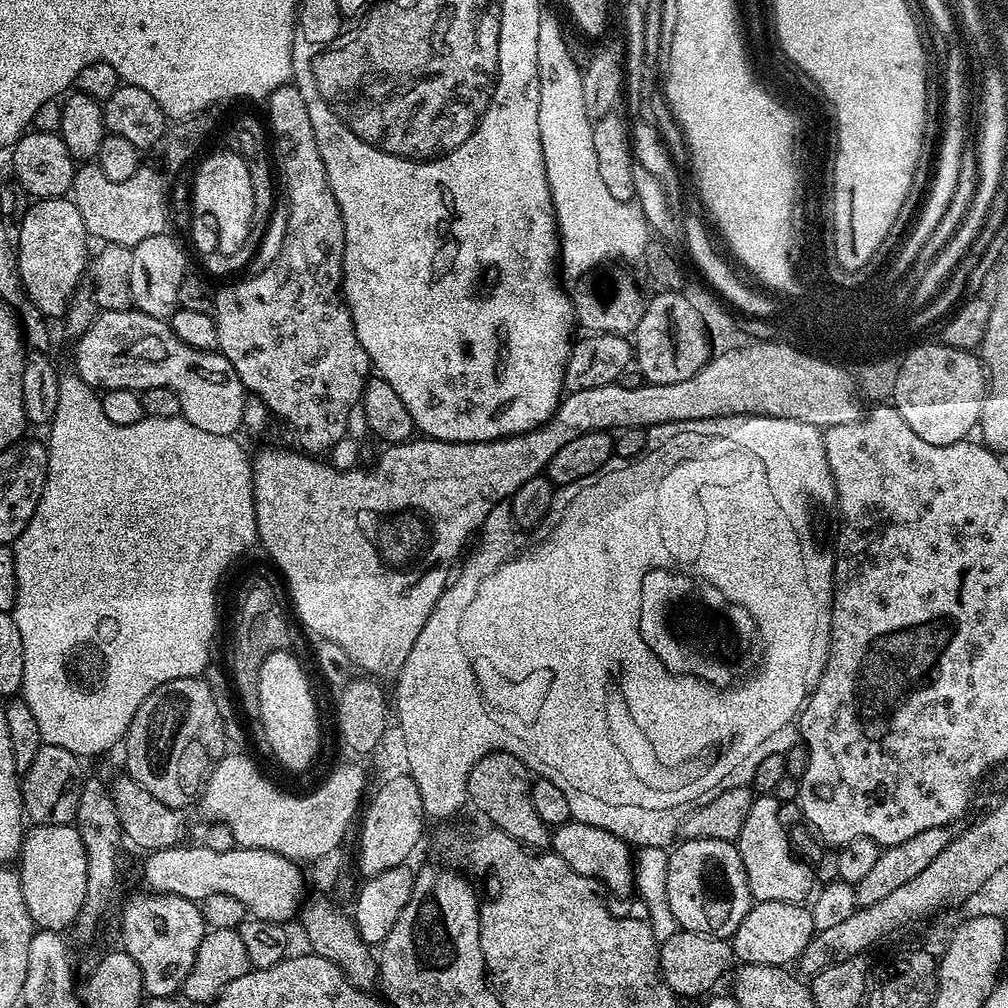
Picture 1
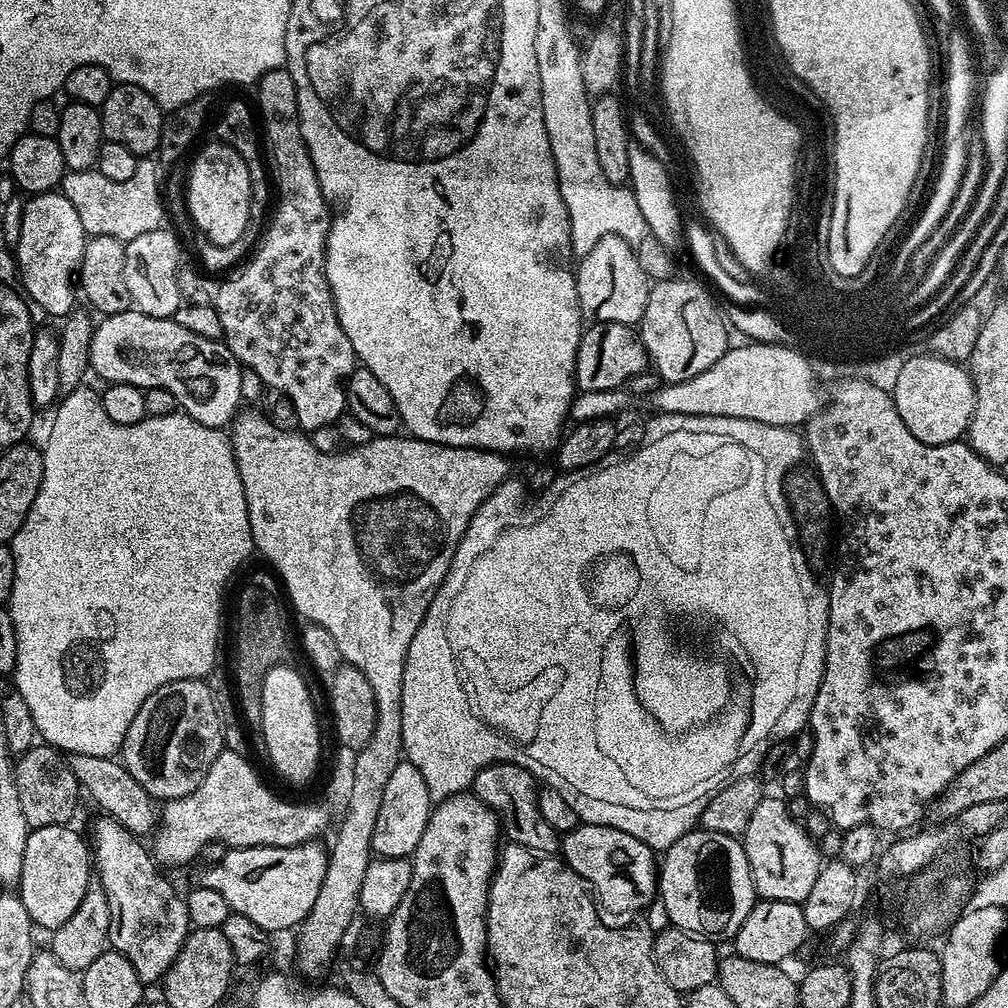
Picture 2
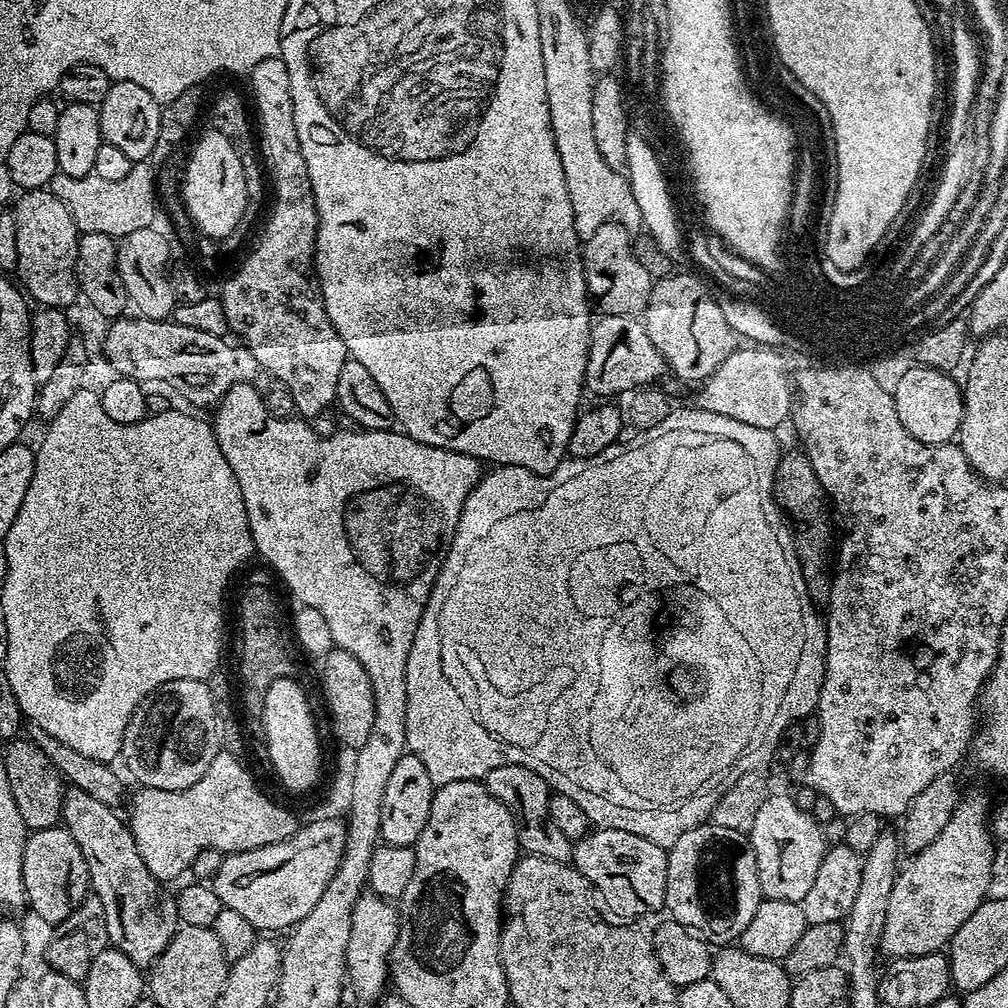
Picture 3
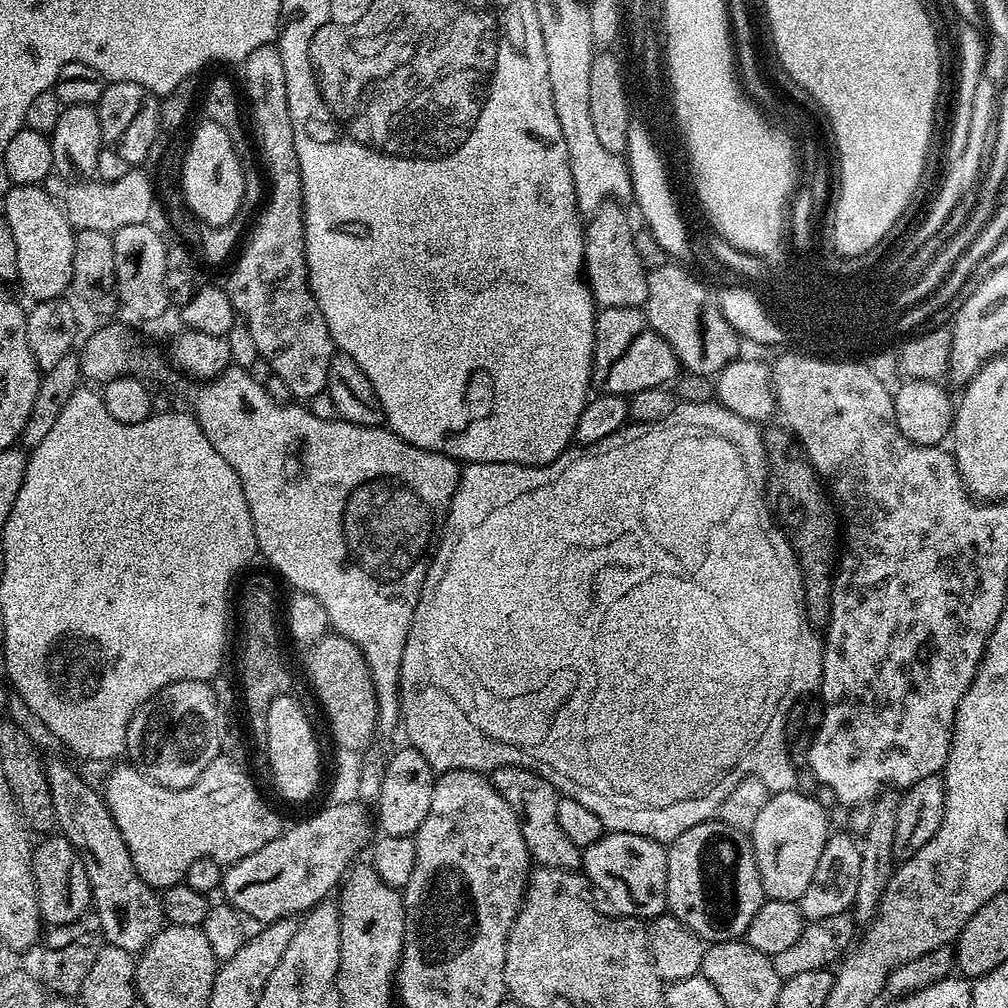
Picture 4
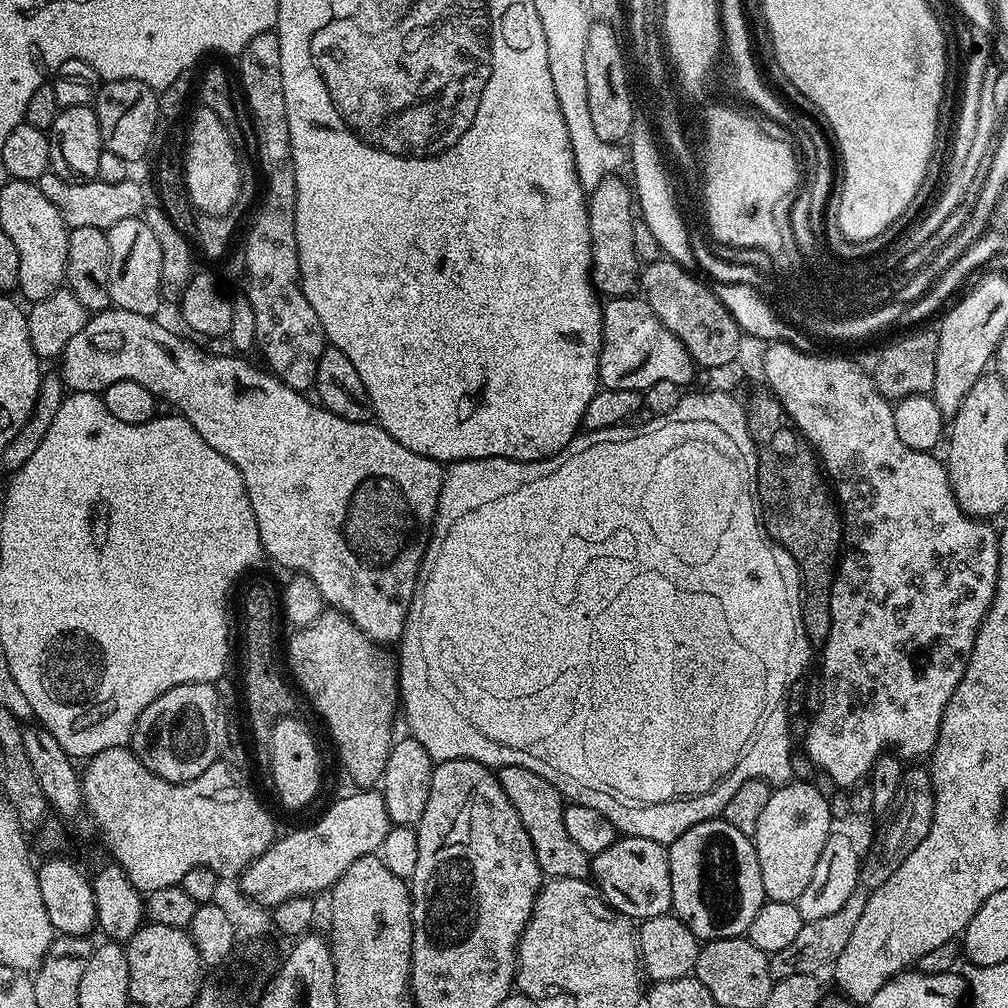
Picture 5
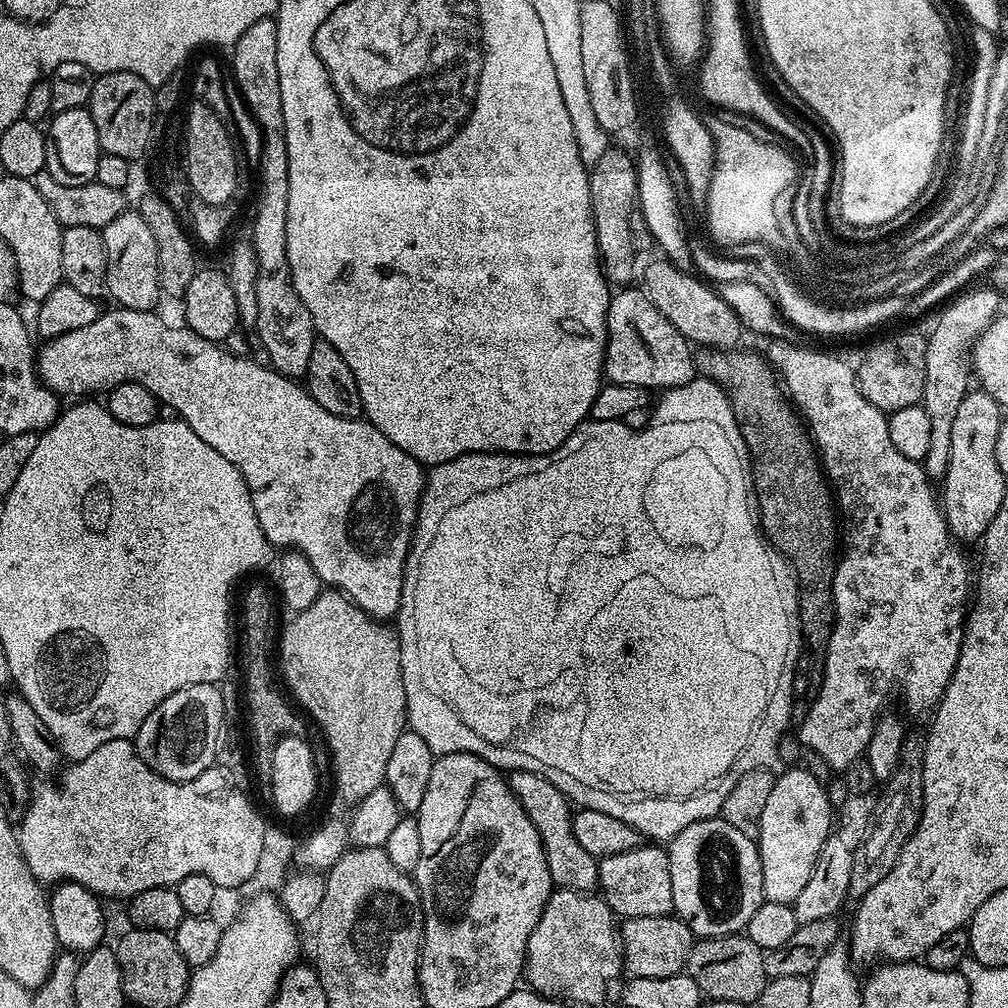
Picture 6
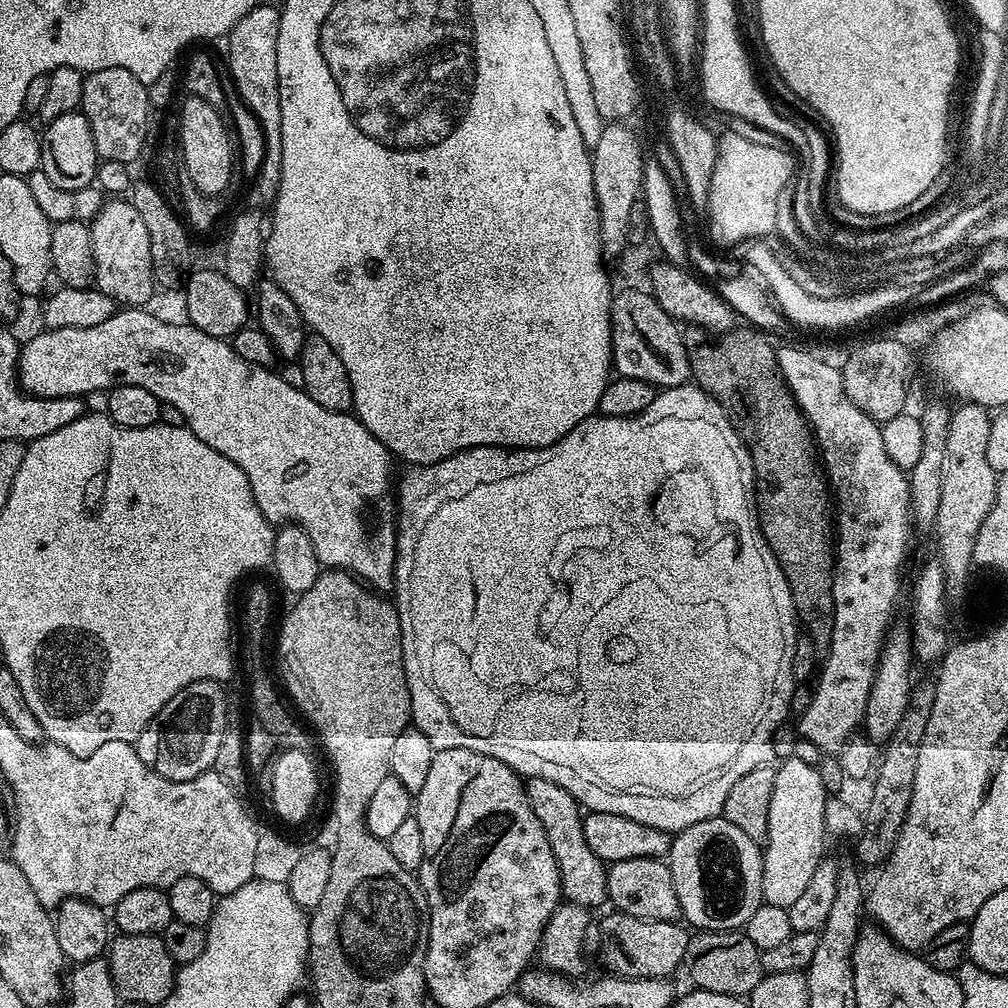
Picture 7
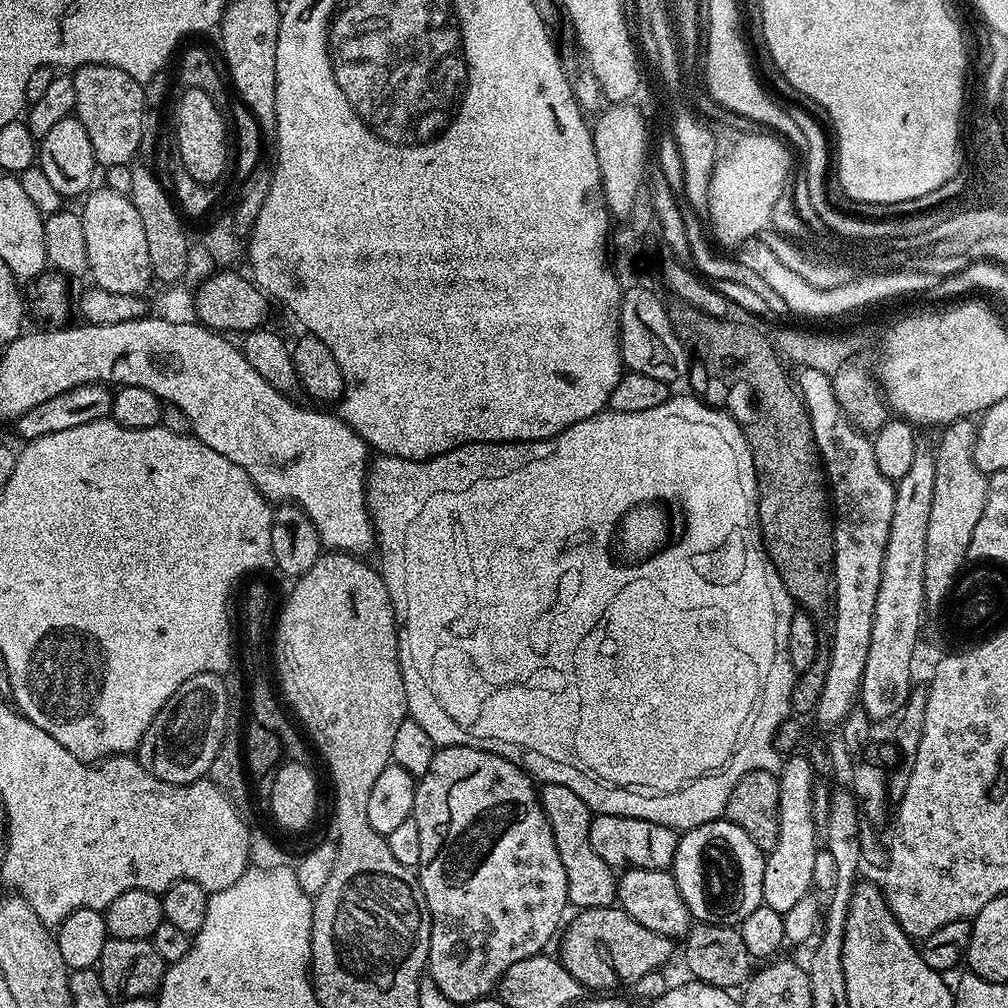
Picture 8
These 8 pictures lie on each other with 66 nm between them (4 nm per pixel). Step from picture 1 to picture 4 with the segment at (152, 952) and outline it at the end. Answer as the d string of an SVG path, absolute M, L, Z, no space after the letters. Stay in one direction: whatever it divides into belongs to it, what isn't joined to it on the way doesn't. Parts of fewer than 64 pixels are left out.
M52 758L44 764L44 777L50 786L50 799L54 801L55 827L59 835L76 847L92 887L94 915L100 920L100 929L108 944L139 954L165 927L164 906L157 889L148 885L138 874L130 858L124 836L118 830L103 795L96 792L68 764Z

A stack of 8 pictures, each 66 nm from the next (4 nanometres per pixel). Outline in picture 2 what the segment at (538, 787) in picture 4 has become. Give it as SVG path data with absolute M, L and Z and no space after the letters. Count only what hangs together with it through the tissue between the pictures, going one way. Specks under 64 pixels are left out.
M493 762L483 765L480 773L474 778L470 789L472 795L477 796L483 804L495 810L500 817L502 832L513 844L526 846L532 852L541 854L556 854L562 848L562 836L542 818L539 809L538 781L532 773L517 764Z

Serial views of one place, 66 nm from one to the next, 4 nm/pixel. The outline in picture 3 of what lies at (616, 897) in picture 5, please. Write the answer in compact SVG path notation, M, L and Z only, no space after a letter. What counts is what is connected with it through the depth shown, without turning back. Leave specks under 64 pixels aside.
M613 828L589 831L587 836L575 841L571 863L584 875L595 895L604 899L603 907L616 915L613 917L632 922L635 916L648 916L665 907L667 851L662 846L654 846L654 842L646 842L646 838L638 838L638 834Z

